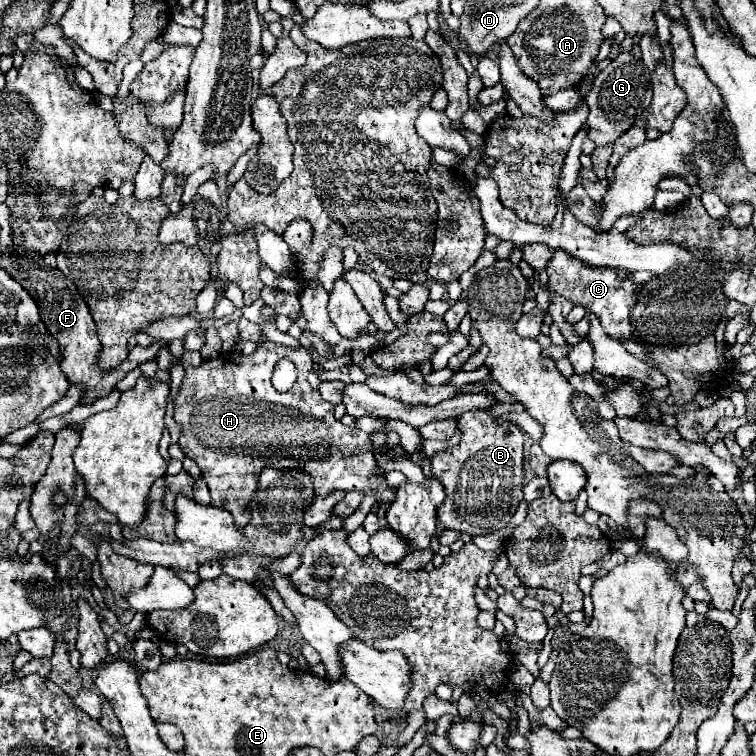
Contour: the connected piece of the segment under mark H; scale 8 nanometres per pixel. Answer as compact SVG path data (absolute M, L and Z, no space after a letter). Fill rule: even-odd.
M270 341L260 343L254 355L230 351L216 359L202 361L200 367L186 367L186 375L174 399L174 421L182 427L178 445L184 451L184 455L194 459L202 469L202 477L212 495L212 505L230 511L236 521L236 527L240 529L244 529L250 521L250 503L254 499L254 493L258 491L258 477L264 467L292 469L310 475L312 489L318 497L326 497L332 491L374 491L376 505L390 505L396 499L394 487L388 485L384 471L380 471L378 467L370 435L360 431L356 425L342 425L334 417L334 405L324 401L320 393L310 387L306 379L310 371L312 357L304 347L290 349ZM282 357L288 357L298 369L298 381L288 393L278 393L270 383L272 371ZM372 475L378 475L380 481L372 483Z

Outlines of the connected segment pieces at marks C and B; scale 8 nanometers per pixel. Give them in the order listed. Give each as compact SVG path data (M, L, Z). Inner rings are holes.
M556 251L552 255L552 259L548 261L548 267L546 267L546 273L548 273L550 289L554 293L562 295L564 299L568 299L572 305L582 305L584 309L592 311L600 319L604 331L610 337L634 339L632 325L628 323L628 311L632 309L632 303L636 301L640 285L618 279L614 269L590 269L588 265L580 263L578 259L564 255L564 251Z
M468 411L458 421L460 441L432 455L432 471L444 485L446 499L438 507L438 519L446 529L470 535L488 535L510 523L524 487L524 433L512 421L498 421L486 411Z

